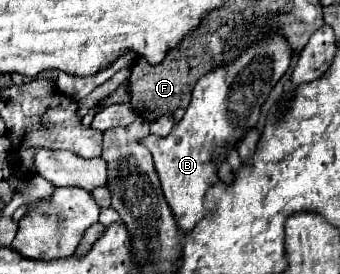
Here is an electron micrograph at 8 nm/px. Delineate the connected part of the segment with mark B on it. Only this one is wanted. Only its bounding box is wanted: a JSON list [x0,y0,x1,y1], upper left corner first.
[145,31,291,231]

